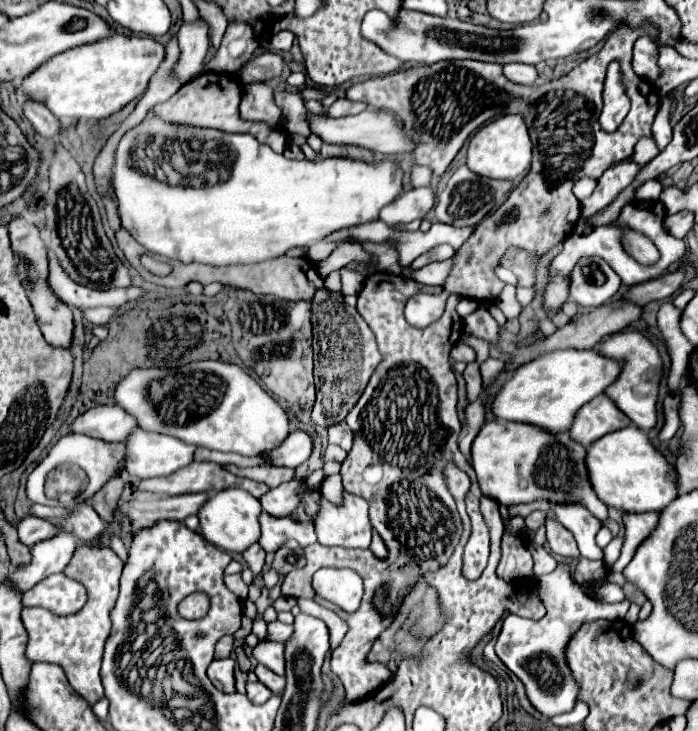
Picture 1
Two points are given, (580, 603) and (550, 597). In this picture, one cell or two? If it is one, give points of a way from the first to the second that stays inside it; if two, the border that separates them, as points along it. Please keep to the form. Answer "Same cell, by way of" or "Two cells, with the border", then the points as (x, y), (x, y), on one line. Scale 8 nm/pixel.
Same cell, by way of (565, 593)

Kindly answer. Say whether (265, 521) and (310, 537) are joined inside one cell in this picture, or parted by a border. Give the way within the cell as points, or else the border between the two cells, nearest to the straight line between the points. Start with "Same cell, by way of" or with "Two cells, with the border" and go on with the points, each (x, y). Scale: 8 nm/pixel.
Same cell, by way of (299, 535)

